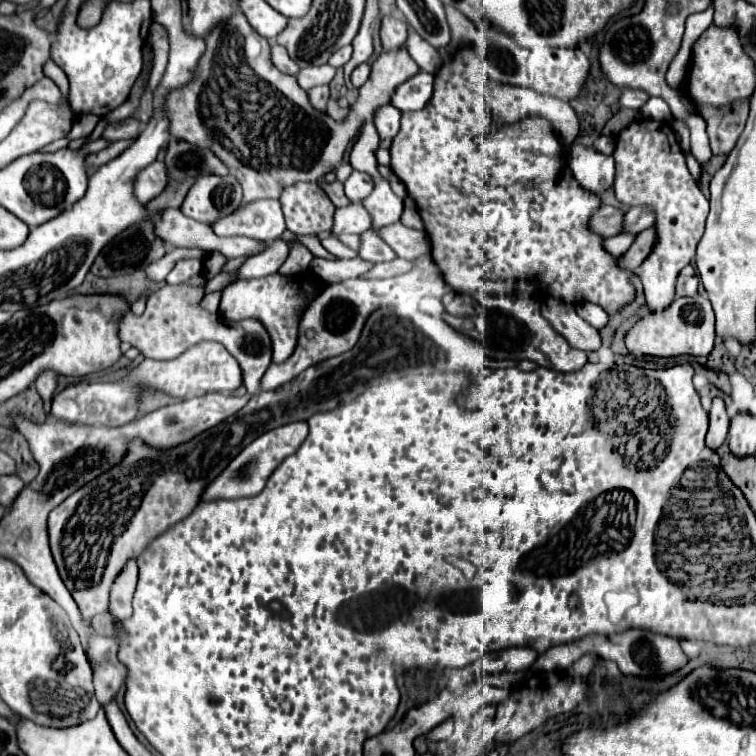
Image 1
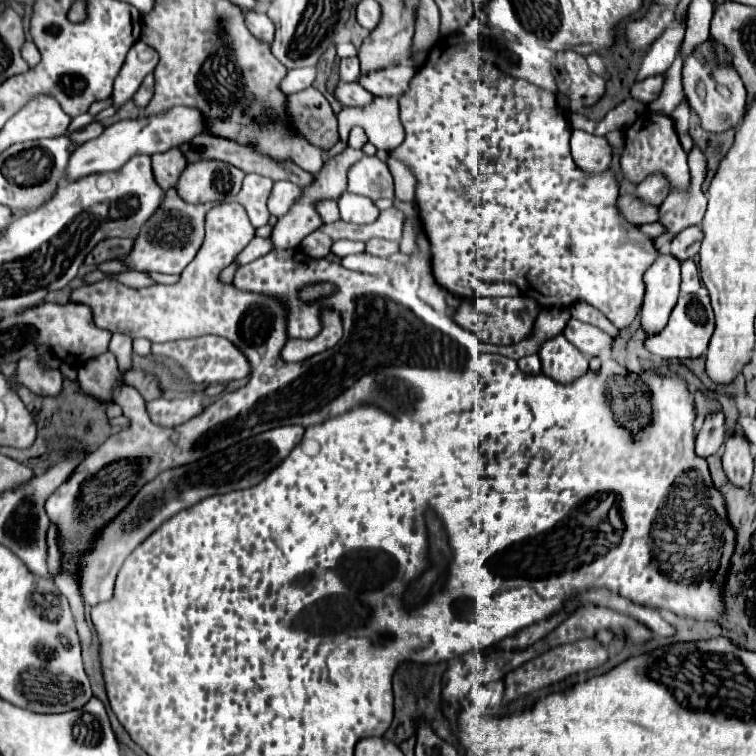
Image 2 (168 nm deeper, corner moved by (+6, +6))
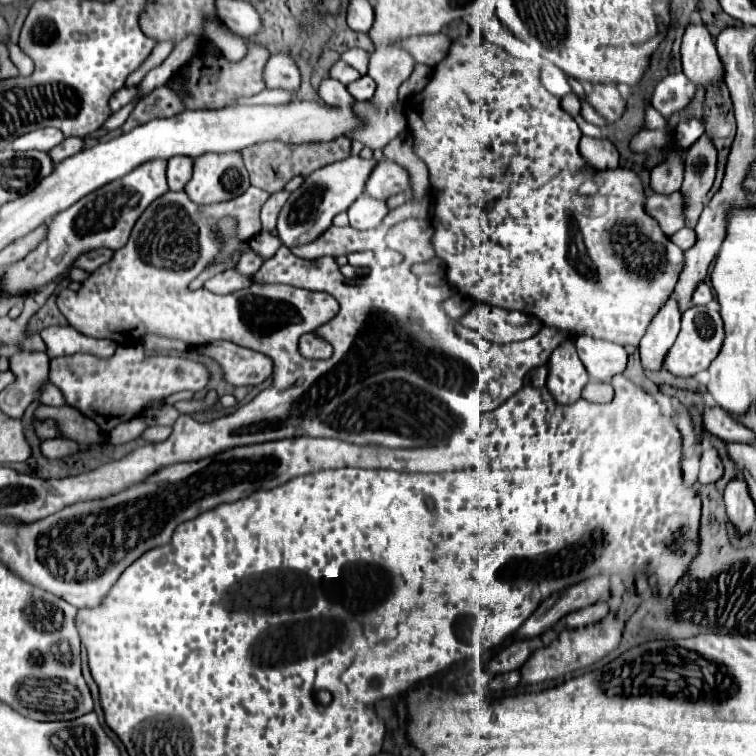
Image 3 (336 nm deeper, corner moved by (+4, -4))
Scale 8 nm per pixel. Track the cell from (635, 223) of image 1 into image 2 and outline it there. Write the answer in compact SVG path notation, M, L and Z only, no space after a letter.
M659 172L655 176L647 176L647 180L643 180L637 186L637 196L649 204L661 204L671 188L667 188L667 178L659 176Z

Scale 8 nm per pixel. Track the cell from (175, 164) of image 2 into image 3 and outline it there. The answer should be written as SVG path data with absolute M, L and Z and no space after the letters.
M173 156L167 162L167 184L169 190L183 190L193 172L193 158Z

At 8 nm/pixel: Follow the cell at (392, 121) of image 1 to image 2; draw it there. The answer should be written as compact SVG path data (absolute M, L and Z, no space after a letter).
M339 80L339 84L335 86L335 98L343 106L365 106L371 102L373 96L365 88L361 88L357 82L347 84L347 82Z

